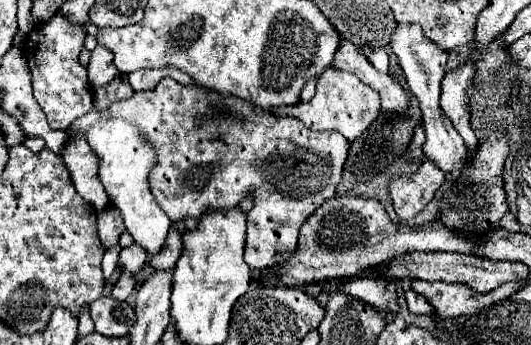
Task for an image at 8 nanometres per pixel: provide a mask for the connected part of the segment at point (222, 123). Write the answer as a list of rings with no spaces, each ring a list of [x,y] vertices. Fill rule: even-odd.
[[[163,78],[163,80],[155,86],[155,90],[135,92],[129,100],[125,100],[125,102],[115,102],[115,104],[109,106],[109,110],[105,110],[105,112],[99,112],[99,114],[97,114],[97,112],[93,110],[91,114],[87,114],[87,116],[79,118],[77,122],[73,122],[73,130],[83,130],[83,122],[95,122],[97,118],[123,118],[123,120],[135,124],[135,126],[139,128],[139,132],[147,138],[147,142],[151,144],[151,148],[153,148],[155,154],[157,154],[157,162],[155,162],[155,166],[153,166],[151,172],[149,172],[151,194],[155,196],[155,202],[157,202],[159,208],[169,216],[171,222],[185,220],[187,216],[189,216],[189,218],[201,218],[203,214],[207,214],[207,212],[211,212],[211,210],[223,210],[223,208],[237,206],[243,198],[249,198],[249,196],[251,196],[251,198],[253,198],[253,208],[249,210],[249,218],[247,218],[245,262],[247,262],[253,270],[271,266],[273,262],[281,262],[285,256],[289,256],[289,254],[295,250],[295,246],[297,246],[297,234],[299,234],[301,224],[307,220],[309,214],[313,214],[325,200],[329,200],[329,198],[335,194],[335,188],[337,188],[337,184],[339,184],[339,180],[341,180],[343,162],[345,162],[347,152],[349,152],[349,140],[343,138],[339,132],[313,132],[313,130],[309,130],[301,120],[297,120],[297,118],[293,118],[293,116],[275,116],[275,114],[271,114],[271,112],[253,108],[249,102],[241,102],[241,100],[237,100],[237,98],[223,98],[223,96],[219,96],[219,94],[215,94],[215,92],[209,92],[209,90],[203,90],[203,88],[197,88],[197,86],[183,86],[183,84],[175,82],[173,78]],[[223,102],[231,108],[233,114],[239,116],[237,120],[231,120],[231,122],[227,122],[227,120],[209,120],[207,124],[203,122],[201,128],[197,128],[197,126],[193,124],[193,116],[195,116],[195,114],[205,114],[205,108],[207,108],[207,110],[213,110],[213,106],[223,104]]]

